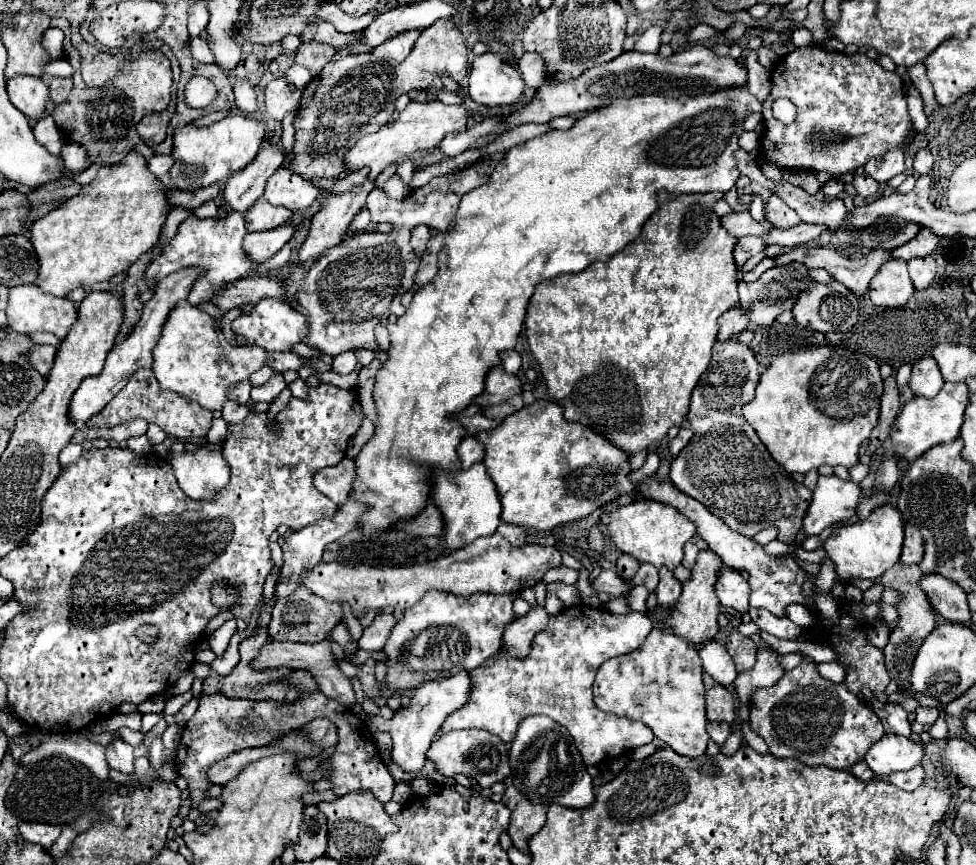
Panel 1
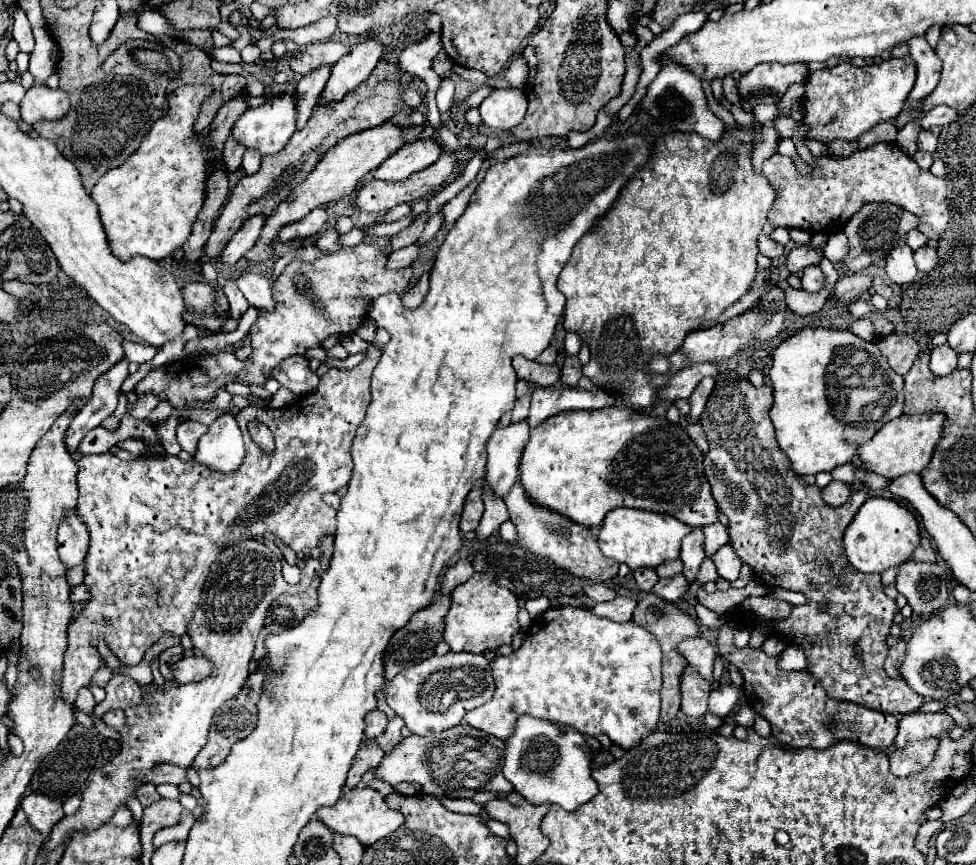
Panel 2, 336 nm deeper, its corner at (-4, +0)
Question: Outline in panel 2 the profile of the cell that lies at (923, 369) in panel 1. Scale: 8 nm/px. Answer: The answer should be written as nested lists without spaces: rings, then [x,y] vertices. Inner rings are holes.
[[[948,343],[932,349],[930,369],[934,375],[950,375],[956,367],[958,367],[958,353]]]

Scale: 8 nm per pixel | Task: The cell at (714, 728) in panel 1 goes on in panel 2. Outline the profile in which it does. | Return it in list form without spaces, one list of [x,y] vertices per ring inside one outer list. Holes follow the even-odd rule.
[[[734,685],[714,687],[712,693],[710,693],[710,699],[708,699],[708,709],[712,713],[720,715],[720,717],[726,717],[734,709],[740,695],[742,695],[742,691],[738,687],[734,687]]]

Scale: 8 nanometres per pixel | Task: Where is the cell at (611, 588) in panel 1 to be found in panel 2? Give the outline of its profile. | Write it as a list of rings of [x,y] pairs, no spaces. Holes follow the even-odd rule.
[[[680,573],[670,579],[658,579],[658,583],[654,585],[654,593],[670,603],[676,603],[678,599],[684,597],[688,587],[690,587],[690,583],[686,583],[686,577]]]

